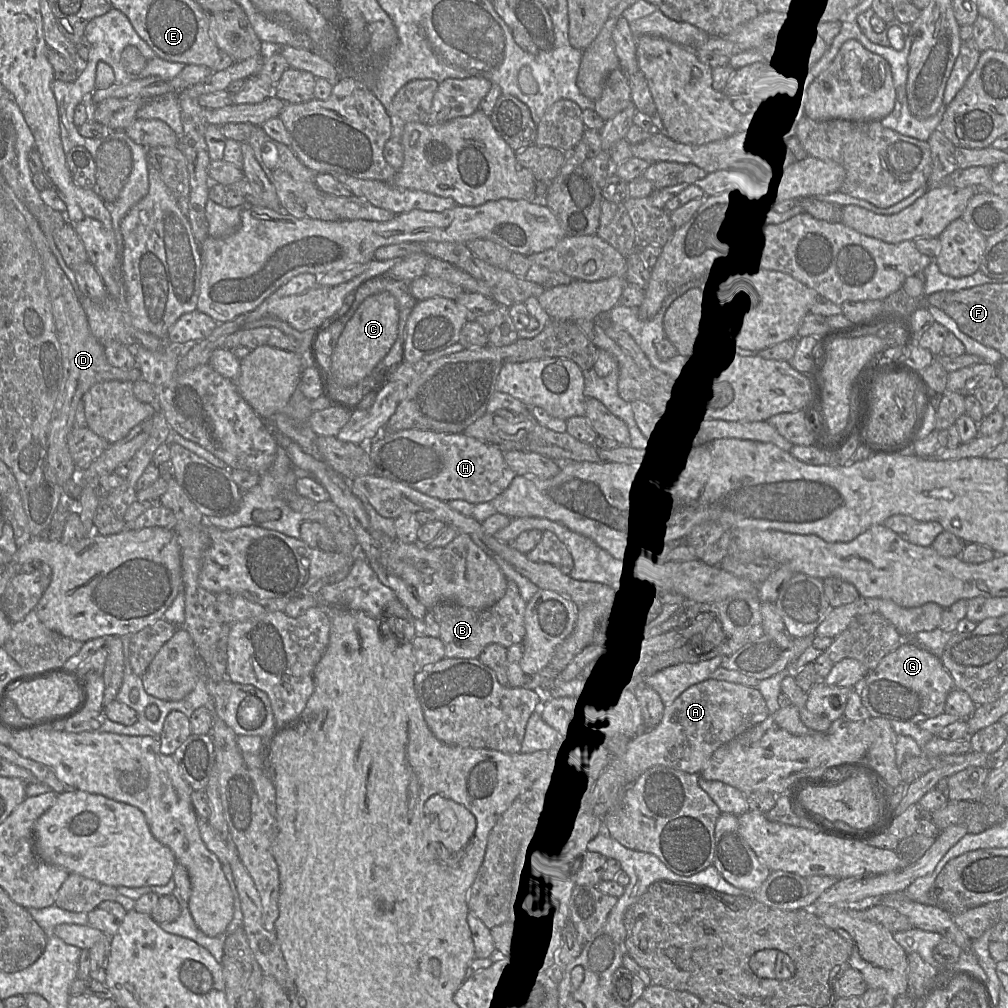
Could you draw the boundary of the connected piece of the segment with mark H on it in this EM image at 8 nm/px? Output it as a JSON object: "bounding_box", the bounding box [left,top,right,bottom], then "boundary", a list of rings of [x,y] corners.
{"bounding_box":[365,429,516,505],"boundary":[[[405,429],[378,438],[365,447],[374,464],[375,475],[446,502],[456,499],[474,505],[491,502],[516,476],[505,462],[502,450],[464,433]]]}

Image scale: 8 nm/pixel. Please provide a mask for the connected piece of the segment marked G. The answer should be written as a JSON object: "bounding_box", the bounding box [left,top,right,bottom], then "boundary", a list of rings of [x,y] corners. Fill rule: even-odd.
{"bounding_box":[852,641,956,723],"boundary":[[[906,641],[887,654],[875,669],[867,671],[852,689],[859,694],[863,705],[872,717],[921,723],[945,712],[947,696],[954,688],[956,688],[954,680],[939,657],[913,641]]]}

